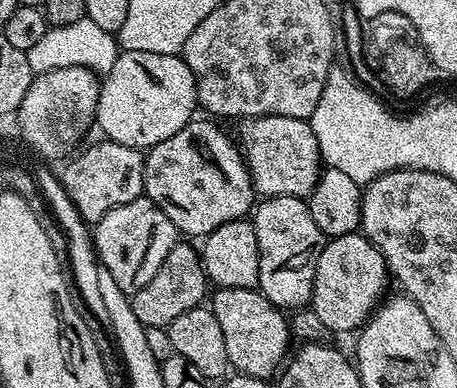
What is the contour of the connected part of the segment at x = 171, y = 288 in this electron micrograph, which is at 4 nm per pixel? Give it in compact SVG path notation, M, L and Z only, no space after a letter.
M179 242L163 258L163 266L159 266L159 271L155 273L155 278L143 286L143 290L132 293L131 303L135 310L135 318L146 328L164 328L173 323L179 314L184 314L187 310L198 307L205 296L207 289L207 277L205 268L201 264L201 254L196 247L185 244L189 242Z

